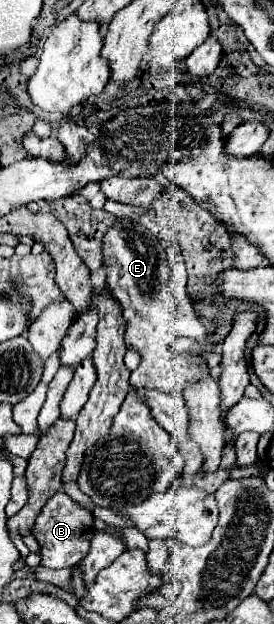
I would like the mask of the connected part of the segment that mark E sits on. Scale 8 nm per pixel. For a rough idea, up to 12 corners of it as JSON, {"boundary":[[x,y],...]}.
{"boundary":[[136,219],[104,235],[108,287],[126,345],[132,385],[164,393],[206,365],[176,355],[176,303],[166,247]]}

